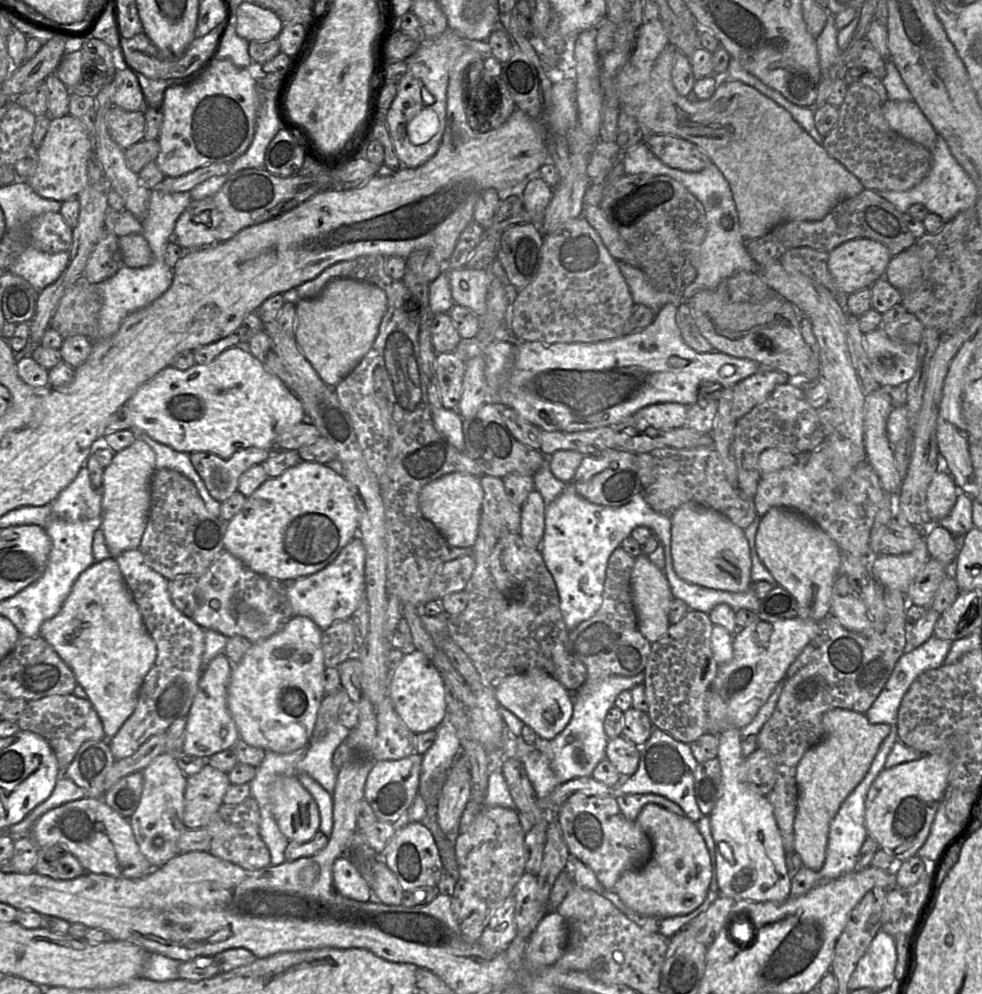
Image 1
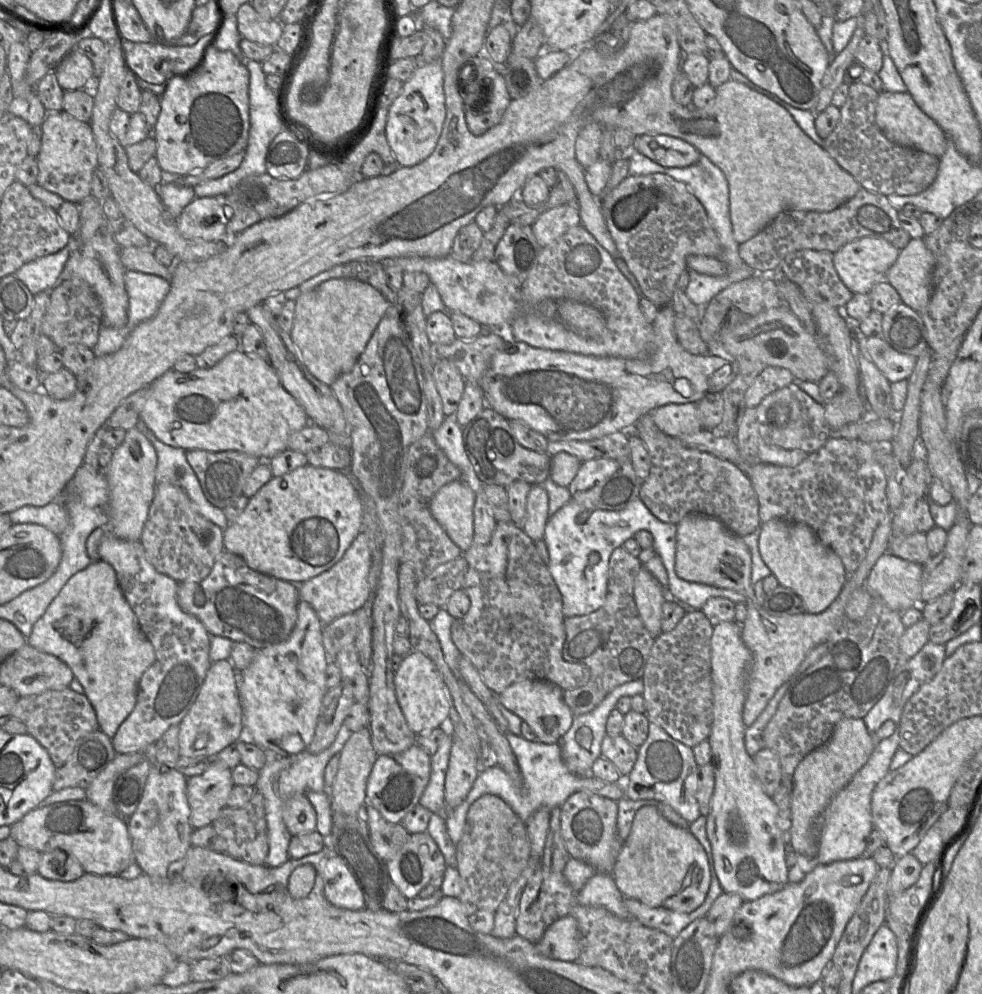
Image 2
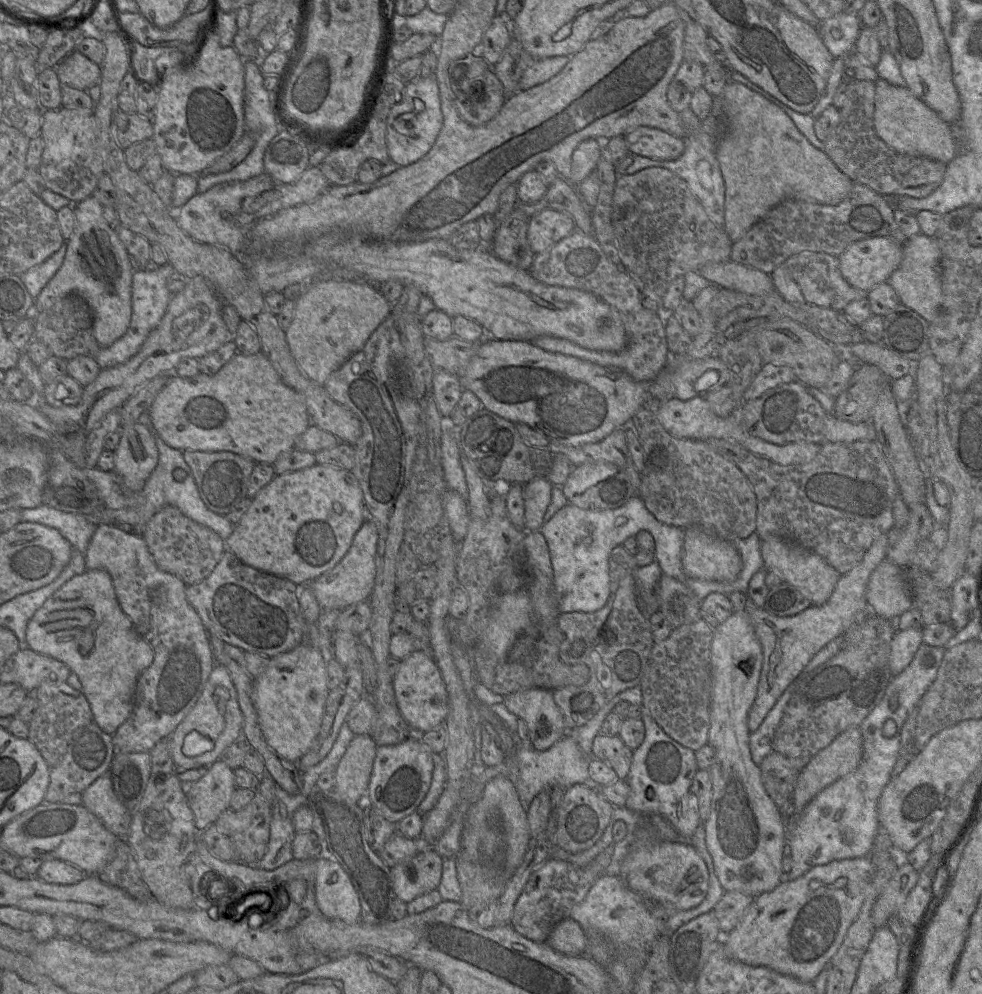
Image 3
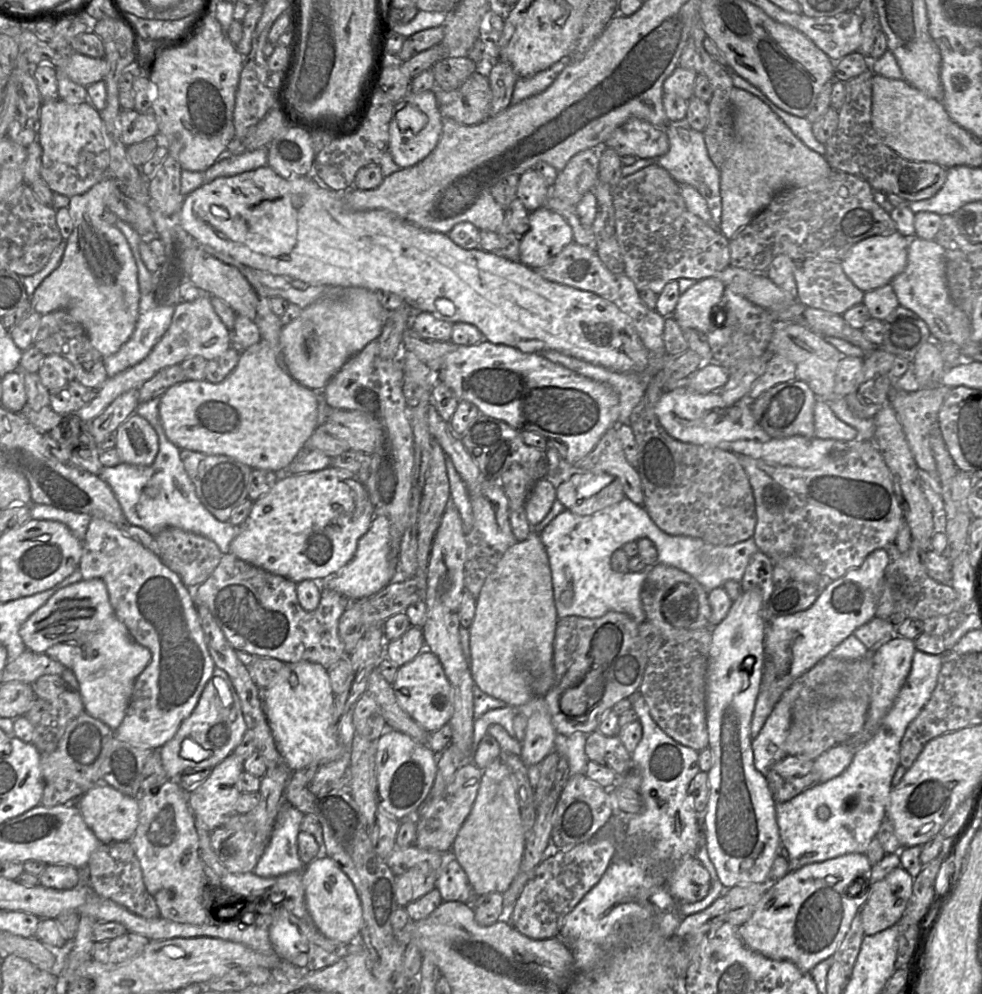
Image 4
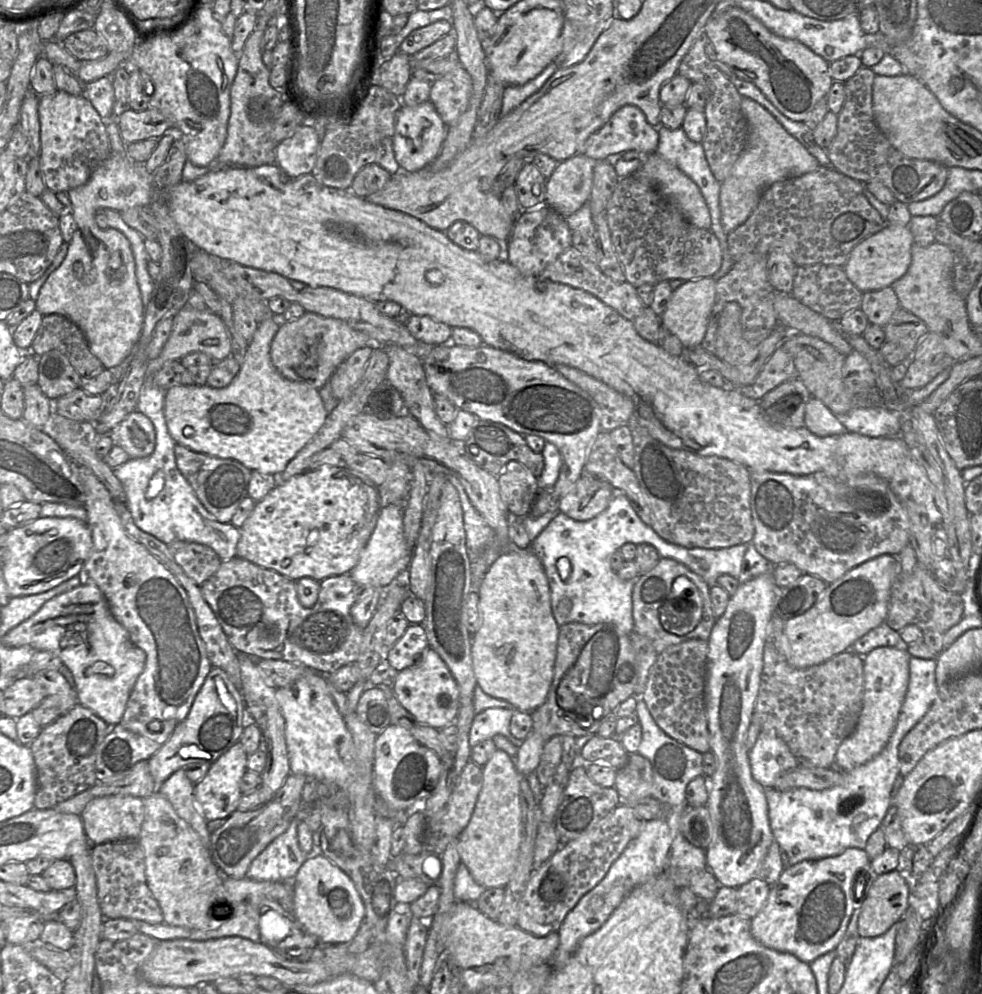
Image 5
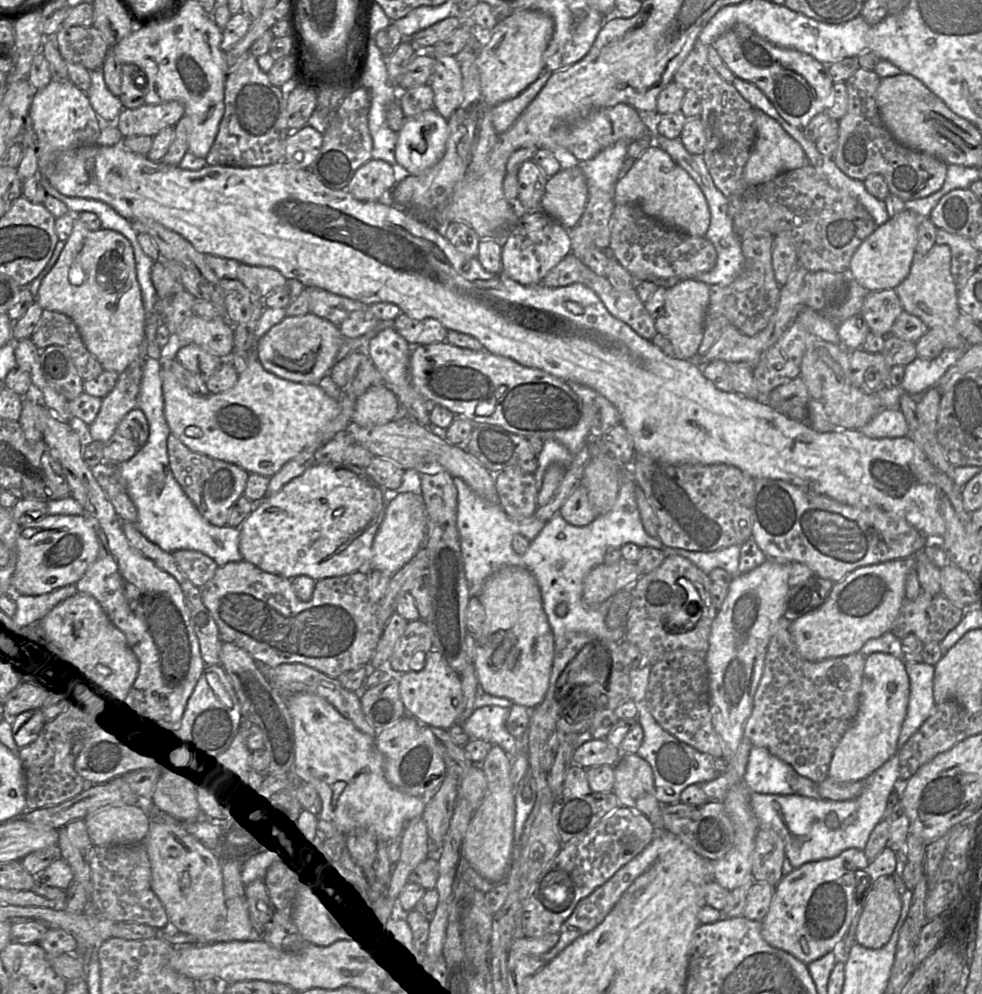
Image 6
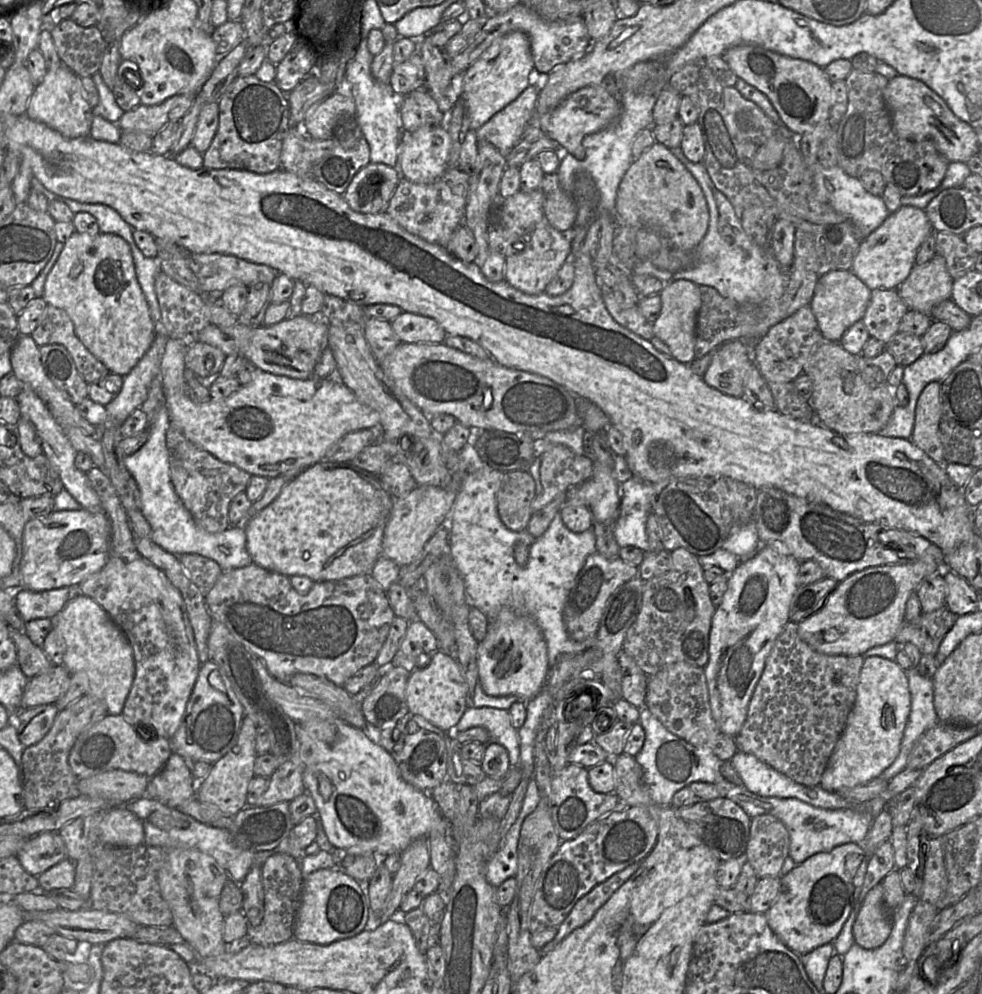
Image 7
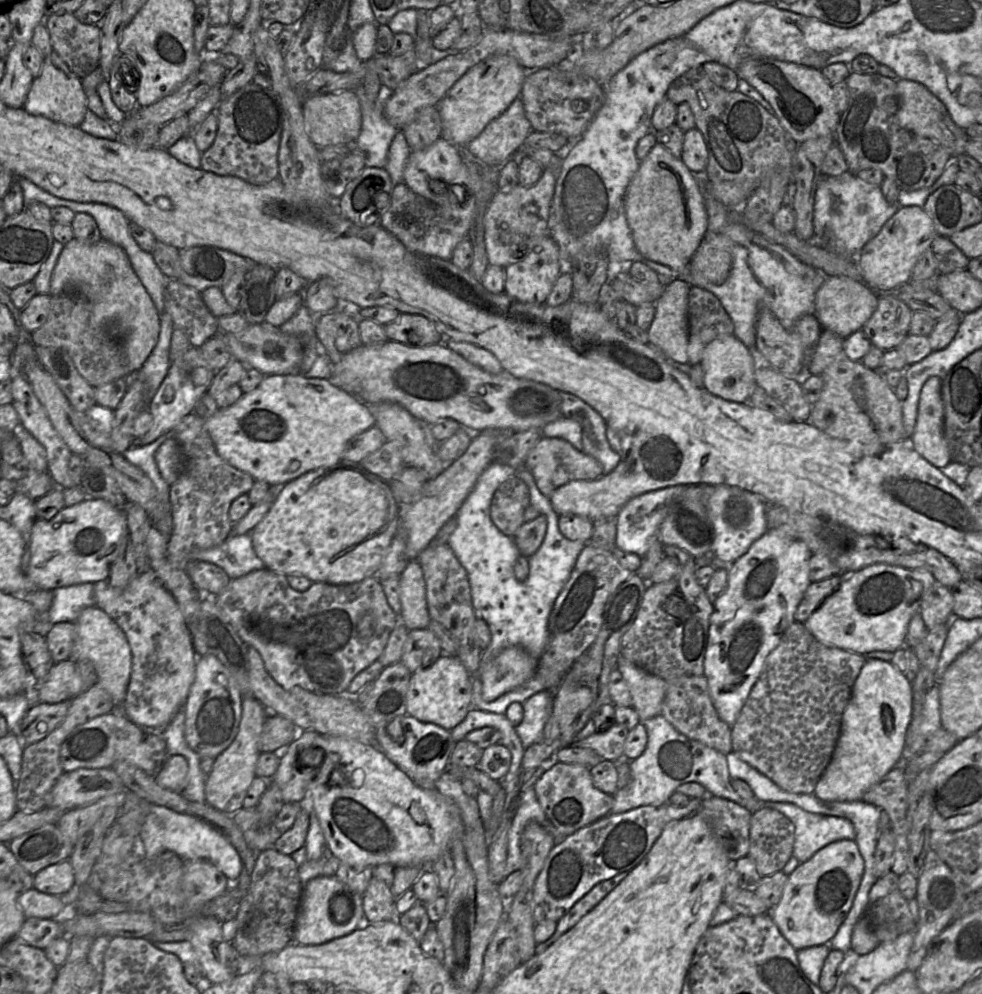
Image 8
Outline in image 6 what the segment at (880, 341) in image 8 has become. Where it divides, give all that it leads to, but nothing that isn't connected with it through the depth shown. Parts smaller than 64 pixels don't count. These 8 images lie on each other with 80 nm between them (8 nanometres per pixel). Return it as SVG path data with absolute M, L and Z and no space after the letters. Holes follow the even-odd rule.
M885 289L868 292L860 313L871 332L886 337L890 334L896 318L903 311L896 291Z

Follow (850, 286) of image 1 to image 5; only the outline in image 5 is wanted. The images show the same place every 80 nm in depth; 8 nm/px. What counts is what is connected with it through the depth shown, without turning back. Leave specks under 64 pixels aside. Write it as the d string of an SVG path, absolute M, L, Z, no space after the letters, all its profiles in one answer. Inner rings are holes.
M888 224L881 231L865 238L850 252L842 267L849 280L861 292L877 291L900 279L911 264L914 238L909 226Z

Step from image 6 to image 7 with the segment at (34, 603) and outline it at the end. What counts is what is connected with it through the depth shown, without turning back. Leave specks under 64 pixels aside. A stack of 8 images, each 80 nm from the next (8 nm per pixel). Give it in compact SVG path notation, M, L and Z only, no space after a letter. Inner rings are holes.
M69 586L47 591L20 590L14 596L15 607L19 616L25 623L35 619L51 619L60 612L72 598L72 589L75 589L76 587L77 586Z

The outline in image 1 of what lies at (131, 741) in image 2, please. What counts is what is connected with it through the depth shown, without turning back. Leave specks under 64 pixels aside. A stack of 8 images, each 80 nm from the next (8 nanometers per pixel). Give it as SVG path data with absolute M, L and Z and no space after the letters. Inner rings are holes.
M138 548L113 558L157 649L155 662L143 680L133 713L113 737L106 738L113 756L119 760L135 753L152 736L165 732L175 719L188 715L202 674L205 630L175 607L168 591L169 580L147 565Z

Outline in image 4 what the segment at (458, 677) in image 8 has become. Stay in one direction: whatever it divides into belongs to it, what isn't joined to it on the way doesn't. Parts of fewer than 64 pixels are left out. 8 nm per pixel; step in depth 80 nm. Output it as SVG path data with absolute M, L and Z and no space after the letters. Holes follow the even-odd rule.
M424 648L413 660L400 666L392 683L402 709L428 732L449 723L454 712L454 692L439 659Z

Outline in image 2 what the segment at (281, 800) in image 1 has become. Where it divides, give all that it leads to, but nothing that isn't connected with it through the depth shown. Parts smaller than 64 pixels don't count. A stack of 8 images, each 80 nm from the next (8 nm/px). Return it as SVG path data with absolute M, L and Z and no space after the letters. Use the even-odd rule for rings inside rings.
M296 793L291 796L285 802L282 814L292 836L316 830L316 811L306 794Z

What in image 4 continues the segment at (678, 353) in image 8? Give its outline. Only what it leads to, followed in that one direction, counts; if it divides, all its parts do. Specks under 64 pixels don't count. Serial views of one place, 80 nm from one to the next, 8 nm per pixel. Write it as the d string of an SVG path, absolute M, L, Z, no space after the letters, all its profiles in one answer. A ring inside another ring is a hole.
M717 277L697 281L679 296L673 318L682 330L695 329L706 337L712 309L724 290L723 283Z

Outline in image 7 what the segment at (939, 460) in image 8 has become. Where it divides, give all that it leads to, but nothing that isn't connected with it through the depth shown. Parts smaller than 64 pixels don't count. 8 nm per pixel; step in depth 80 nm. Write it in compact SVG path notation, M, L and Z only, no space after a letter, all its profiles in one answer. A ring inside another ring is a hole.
M930 382L921 392L910 440L938 464L946 463L940 439L941 385Z

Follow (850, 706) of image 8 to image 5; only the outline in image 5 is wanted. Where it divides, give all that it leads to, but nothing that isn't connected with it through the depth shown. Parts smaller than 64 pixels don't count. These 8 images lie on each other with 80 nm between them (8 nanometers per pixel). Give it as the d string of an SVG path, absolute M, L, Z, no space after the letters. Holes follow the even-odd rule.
M882 646L864 656L863 707L854 732L839 746L834 766L843 773L877 756L888 743L895 728L909 684L909 660L906 648Z

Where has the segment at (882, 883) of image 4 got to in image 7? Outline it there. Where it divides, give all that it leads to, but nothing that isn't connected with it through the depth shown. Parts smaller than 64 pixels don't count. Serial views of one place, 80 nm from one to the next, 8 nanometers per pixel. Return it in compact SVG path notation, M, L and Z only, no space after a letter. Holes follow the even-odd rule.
M876 884L865 897L853 924L854 943L866 950L882 946L893 926L893 915L884 902L882 884Z

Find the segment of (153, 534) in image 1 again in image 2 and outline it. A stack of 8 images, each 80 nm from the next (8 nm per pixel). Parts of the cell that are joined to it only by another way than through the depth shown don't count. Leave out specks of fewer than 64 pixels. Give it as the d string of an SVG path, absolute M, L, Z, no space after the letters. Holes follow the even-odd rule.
M169 483L156 484L139 541L158 572L178 583L199 582L210 574L216 559L224 551L223 540L224 530L204 518L181 487Z

